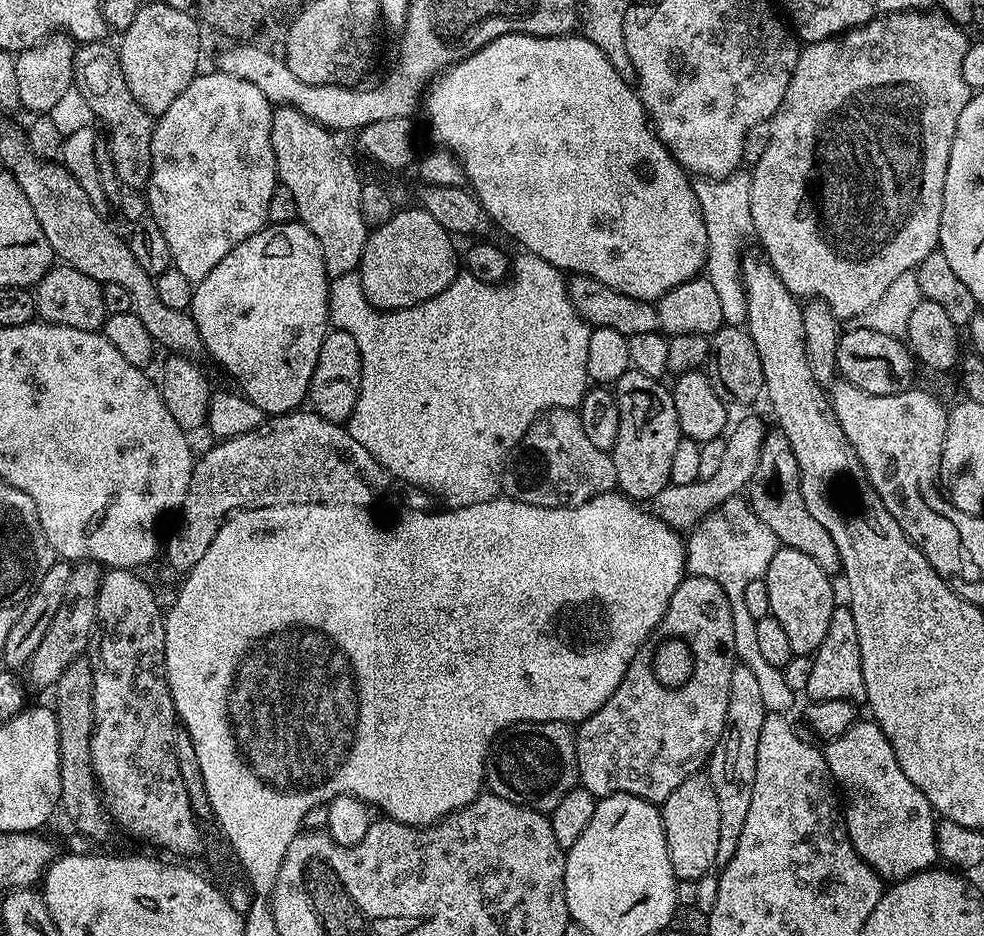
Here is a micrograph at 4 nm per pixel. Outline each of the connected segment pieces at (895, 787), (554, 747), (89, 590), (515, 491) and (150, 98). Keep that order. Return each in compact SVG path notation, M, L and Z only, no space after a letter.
M857 719L846 734L827 741L822 751L835 787L842 793L844 824L848 827L850 842L880 879L905 880L933 867L938 860L938 817L926 794L902 774L902 766L898 766L898 758L876 721Z
M558 722L513 724L496 737L486 761L486 788L506 802L550 814L578 784L576 737L573 729Z
M80 562L70 574L70 582L66 586L66 598L62 598L62 606L58 606L58 614L54 614L54 622L50 622L50 630L42 637L38 650L28 659L26 673L27 683L36 688L51 689L62 678L62 670L75 660L81 659L89 651L92 633L96 631L96 611L98 610L98 590L102 568L99 564Z
M551 408L539 416L526 435L517 442L515 448L511 449L502 477L502 492L507 499L543 508L573 508L615 488L616 471L611 455L591 444L590 437L586 435L580 421L579 411L571 408Z
M162 2L141 3L134 22L119 37L118 51L122 74L130 94L147 112L159 114L167 110L170 102L190 86L198 74L200 64L200 28L197 17L191 11L174 10Z

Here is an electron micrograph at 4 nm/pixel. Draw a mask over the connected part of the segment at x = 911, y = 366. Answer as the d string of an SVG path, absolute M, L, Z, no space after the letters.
M853 326L852 329L841 331L838 350L836 351L836 370L846 382L858 386L858 390L866 390L866 394L878 394L879 396L896 396L899 392L907 392L913 387L916 376L917 361L911 351L906 347L903 339L890 334L878 334L878 330L870 330Z

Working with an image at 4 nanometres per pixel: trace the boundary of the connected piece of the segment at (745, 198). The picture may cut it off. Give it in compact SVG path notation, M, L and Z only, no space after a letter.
M737 170L721 180L696 178L692 180L692 189L698 198L702 218L706 222L708 238L708 261L704 263L704 272L718 293L722 305L722 318L725 325L740 326L745 323L746 298L744 282L740 278L740 243L747 236L753 235L752 215L750 214L750 182L752 173L748 170Z

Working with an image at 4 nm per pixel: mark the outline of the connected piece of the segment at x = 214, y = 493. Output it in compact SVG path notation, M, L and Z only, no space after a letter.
M297 410L295 412L286 412L282 416L273 416L265 419L264 423L260 424L254 430L250 430L250 434L235 436L229 440L213 443L213 445L213 448L210 449L209 452L204 452L201 456L199 453L198 459L193 463L190 486L188 487L188 493L184 495L184 502L182 505L184 525L182 525L181 528L169 538L169 540L168 537L166 540L166 551L162 556L165 568L161 570L160 576L168 584L174 583L173 585L175 585L177 581L188 575L191 568L196 567L196 563L198 563L201 558L208 556L210 542L214 542L216 532L219 530L221 524L223 524L225 519L231 516L233 512L238 512L241 508L265 508L266 506L290 506L291 504L329 504L330 506L368 508L369 506L372 506L372 503L374 503L375 500L391 486L391 484L394 484L393 477L389 476L388 471L386 471L384 467L374 459L370 454L370 450L366 450L366 446L362 446L362 442L356 441L356 439L348 433L348 429L343 423L322 418L318 413L311 410Z

